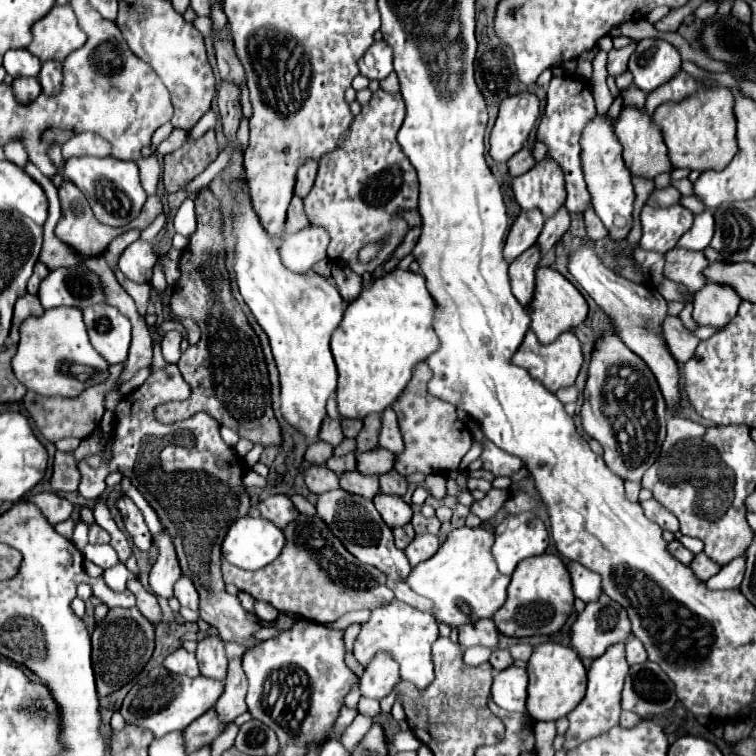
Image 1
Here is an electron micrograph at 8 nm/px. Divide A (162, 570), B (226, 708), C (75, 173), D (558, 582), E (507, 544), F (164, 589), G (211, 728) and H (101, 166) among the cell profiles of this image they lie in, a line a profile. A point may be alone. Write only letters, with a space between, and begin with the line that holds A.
A F
B
C H
D
E
G

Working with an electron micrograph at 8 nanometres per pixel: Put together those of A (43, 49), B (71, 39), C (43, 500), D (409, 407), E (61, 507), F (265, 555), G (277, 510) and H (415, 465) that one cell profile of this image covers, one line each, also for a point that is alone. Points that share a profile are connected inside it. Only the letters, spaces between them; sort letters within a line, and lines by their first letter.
A B
C E
D H
F
G

